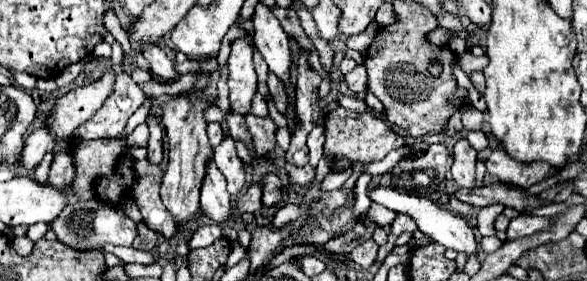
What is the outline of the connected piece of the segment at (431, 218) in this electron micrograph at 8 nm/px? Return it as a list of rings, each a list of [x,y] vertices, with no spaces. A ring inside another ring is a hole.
[[[375,187],[367,195],[369,195],[371,201],[375,201],[375,203],[379,203],[379,205],[383,205],[383,207],[395,211],[395,213],[409,215],[417,223],[417,229],[421,233],[425,233],[429,239],[433,239],[433,241],[437,241],[437,243],[441,243],[445,247],[451,247],[455,251],[465,251],[467,255],[471,255],[471,253],[475,253],[479,249],[479,245],[475,241],[475,235],[473,235],[473,229],[469,227],[469,223],[463,217],[459,217],[453,211],[449,211],[445,205],[439,205],[439,203],[427,199],[427,197],[399,193],[399,191],[389,189],[389,187]]]

